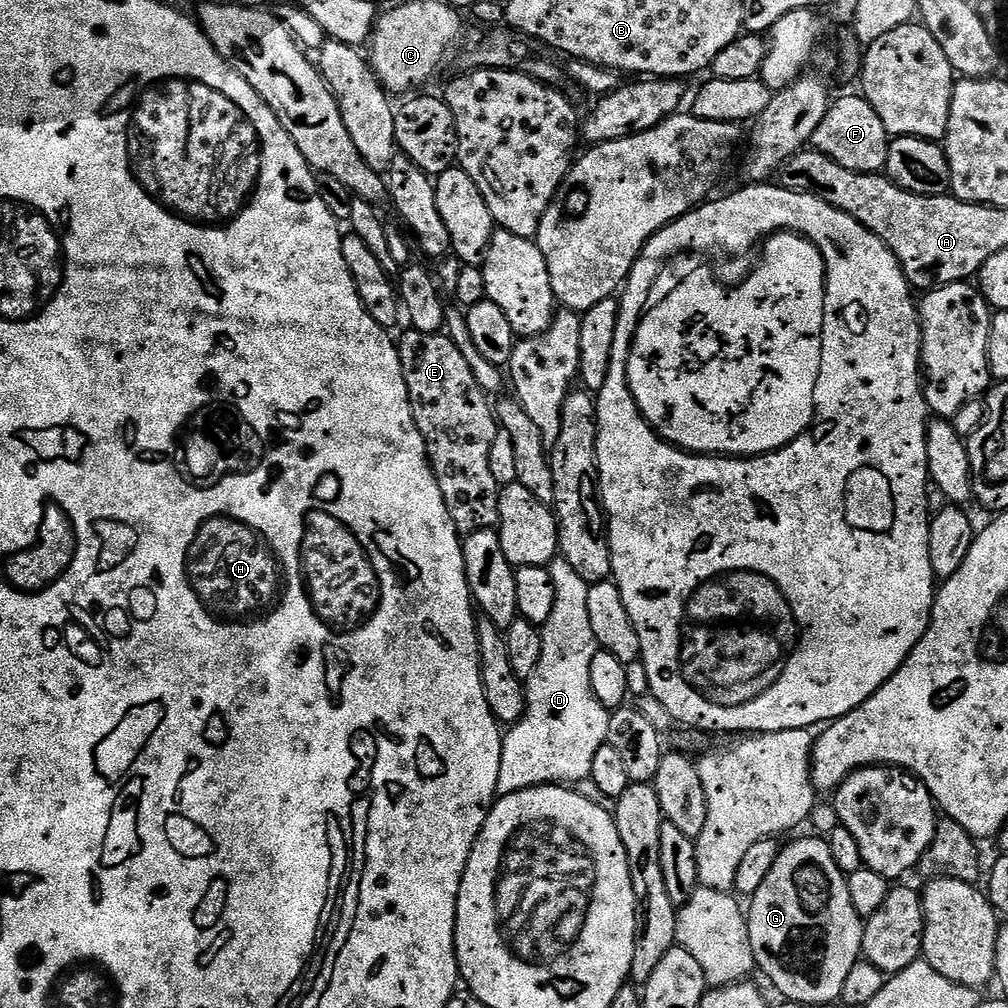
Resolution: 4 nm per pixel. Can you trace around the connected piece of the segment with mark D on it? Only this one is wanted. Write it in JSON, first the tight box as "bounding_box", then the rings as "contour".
{"bounding_box":[496,558,610,796],"contour":[[[562,558],[552,561],[550,571],[554,578],[554,611],[542,626],[542,662],[538,662],[538,670],[534,670],[526,682],[524,717],[519,724],[511,725],[503,733],[502,762],[496,787],[500,796],[536,788],[540,784],[579,785],[579,780],[587,781],[591,777],[594,754],[598,754],[600,747],[608,743],[610,712],[602,706],[602,702],[598,702],[598,698],[594,698],[594,690],[590,688],[590,664],[598,651],[594,629],[590,626],[590,585],[575,572],[570,562]]]}

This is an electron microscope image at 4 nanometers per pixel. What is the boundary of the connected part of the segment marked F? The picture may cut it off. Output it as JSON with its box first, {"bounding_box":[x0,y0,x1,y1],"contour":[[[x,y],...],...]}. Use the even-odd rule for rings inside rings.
{"bounding_box":[811,95,890,173],"contour":[[[863,95],[844,96],[841,100],[833,99],[828,106],[826,118],[814,130],[811,147],[815,151],[826,154],[826,158],[834,158],[838,166],[846,166],[846,170],[855,172],[883,173],[888,167],[888,145],[890,137],[886,126],[882,126],[882,118],[870,106]]]}

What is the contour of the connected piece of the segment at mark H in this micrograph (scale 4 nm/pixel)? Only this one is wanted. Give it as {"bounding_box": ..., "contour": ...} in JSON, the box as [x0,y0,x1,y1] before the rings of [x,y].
{"bounding_box":[188,512,290,622],"contour":[[[216,512],[214,518],[204,520],[188,550],[188,579],[205,608],[229,622],[243,622],[257,614],[278,610],[282,606],[282,598],[288,596],[290,586],[288,564],[284,564],[280,548],[268,540],[268,532],[256,528],[256,524],[248,524],[248,520],[240,520],[240,516],[233,512]]]}

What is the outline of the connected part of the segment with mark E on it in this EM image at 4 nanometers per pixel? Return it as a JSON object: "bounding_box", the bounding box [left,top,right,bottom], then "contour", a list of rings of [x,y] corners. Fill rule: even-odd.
{"bounding_box":[398,330,502,534],"contour":[[[408,330],[404,337],[399,337],[398,347],[412,417],[426,442],[432,473],[436,475],[436,481],[444,495],[446,510],[450,510],[450,518],[457,532],[467,534],[483,528],[496,528],[500,523],[502,485],[497,482],[493,471],[490,470],[490,446],[494,446],[498,421],[493,405],[491,403],[488,405],[489,393],[484,392],[482,386],[478,386],[474,370],[470,370],[470,362],[462,358],[458,346],[444,332],[422,334]]]}

